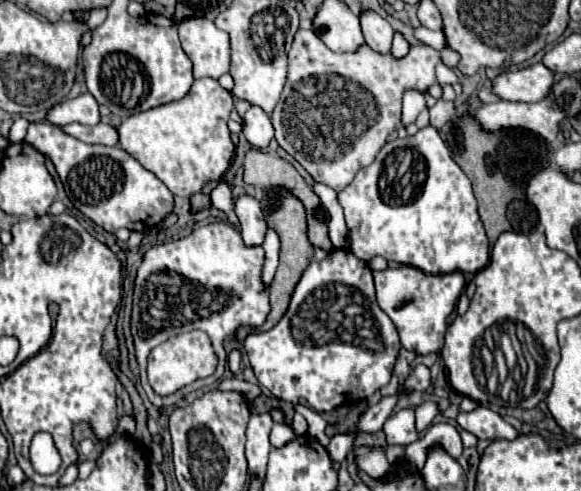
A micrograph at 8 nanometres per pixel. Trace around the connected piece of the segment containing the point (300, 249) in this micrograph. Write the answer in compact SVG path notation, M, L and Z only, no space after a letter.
M270 188L262 200L262 210L264 210L264 220L266 224L278 232L280 236L280 266L276 270L276 276L270 284L270 304L272 310L268 314L268 320L258 328L258 332L266 332L270 328L274 328L278 324L278 320L282 318L282 314L288 310L288 302L290 296L294 292L294 286L298 284L302 270L310 264L312 256L314 256L314 246L310 244L308 236L306 236L306 212L302 202L290 194L290 190L286 188Z

